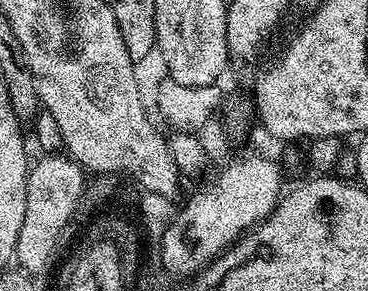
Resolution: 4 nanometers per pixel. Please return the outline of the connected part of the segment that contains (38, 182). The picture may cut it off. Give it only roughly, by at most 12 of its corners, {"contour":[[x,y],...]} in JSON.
{"contour":[[45,153],[29,168],[21,258],[44,266],[71,219],[79,164]]}

